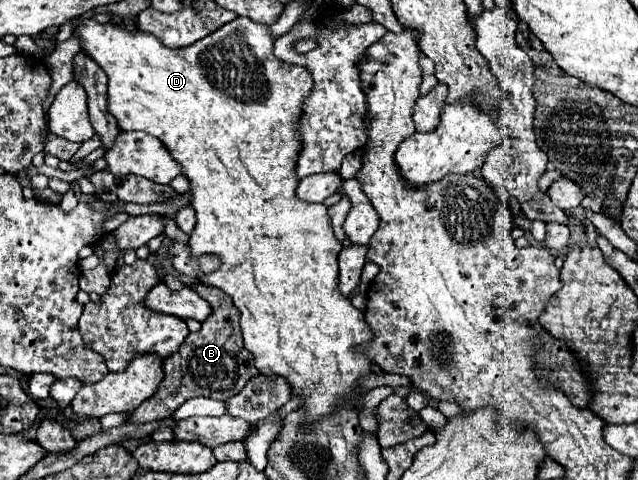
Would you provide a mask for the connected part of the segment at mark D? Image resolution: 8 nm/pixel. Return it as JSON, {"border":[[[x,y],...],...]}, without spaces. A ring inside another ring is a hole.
{"border":[[[239,16],[233,22],[223,24],[219,30],[215,30],[213,34],[209,34],[207,38],[187,46],[187,48],[167,48],[161,46],[161,42],[157,38],[151,38],[147,34],[141,32],[125,32],[121,30],[121,24],[111,26],[111,24],[99,24],[95,20],[79,20],[77,22],[77,30],[81,36],[81,48],[105,70],[105,74],[109,76],[109,112],[117,118],[119,128],[121,130],[141,130],[147,132],[151,136],[157,136],[169,150],[169,154],[183,166],[183,174],[191,180],[191,206],[197,212],[197,224],[191,232],[191,252],[195,256],[201,254],[219,254],[223,266],[215,272],[209,274],[203,282],[215,288],[221,288],[223,292],[229,294],[229,298],[233,300],[233,304],[237,306],[237,310],[241,312],[241,330],[243,330],[243,340],[247,344],[247,350],[255,356],[255,366],[259,368],[259,372],[267,374],[267,376],[283,376],[291,388],[295,396],[305,396],[303,408],[307,410],[305,422],[311,424],[315,418],[329,414],[335,404],[339,404],[339,398],[347,396],[355,386],[357,380],[365,374],[369,374],[369,358],[363,358],[363,354],[359,354],[355,350],[357,344],[363,344],[365,340],[371,338],[371,330],[363,318],[363,312],[351,306],[351,300],[341,296],[337,292],[337,254],[341,252],[341,242],[335,240],[333,230],[329,226],[329,216],[327,216],[327,206],[325,204],[307,204],[307,202],[299,202],[295,198],[295,186],[299,184],[299,178],[295,178],[295,154],[299,152],[299,138],[295,138],[295,122],[299,120],[299,104],[303,104],[303,98],[309,94],[313,80],[311,80],[311,72],[303,66],[295,66],[289,62],[279,60],[273,54],[273,44],[275,38],[269,32],[267,24],[261,22],[253,22],[251,18]]]}

